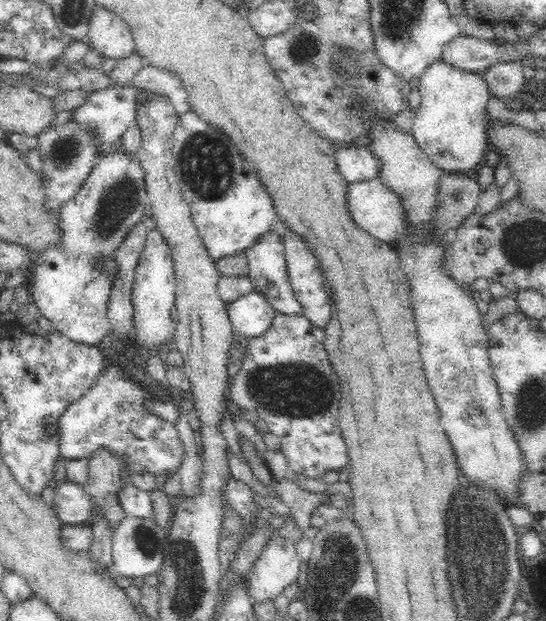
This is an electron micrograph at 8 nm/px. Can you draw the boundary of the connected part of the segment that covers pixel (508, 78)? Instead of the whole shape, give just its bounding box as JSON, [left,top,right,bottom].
[482,62,526,101]

